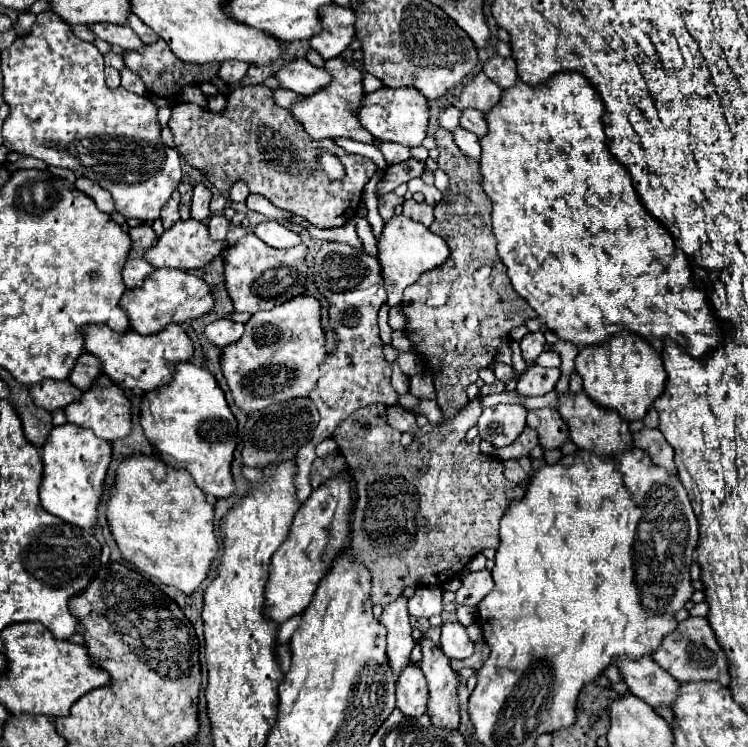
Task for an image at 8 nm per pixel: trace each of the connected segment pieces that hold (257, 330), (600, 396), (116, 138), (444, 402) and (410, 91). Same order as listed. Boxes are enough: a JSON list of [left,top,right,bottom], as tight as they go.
[[222,295,326,413],[574,333,666,423],[2,11,180,219],[402,129,536,415],[358,87,430,149]]

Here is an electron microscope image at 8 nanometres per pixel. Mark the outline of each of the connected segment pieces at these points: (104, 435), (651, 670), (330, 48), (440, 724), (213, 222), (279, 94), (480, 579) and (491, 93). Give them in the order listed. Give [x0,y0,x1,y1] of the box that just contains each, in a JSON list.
[[66,375,132,441],[616,657,680,707],[310,5,356,59],[420,639,458,731],[208,213,230,239],[274,87,304,107],[456,569,494,605],[454,73,504,113]]

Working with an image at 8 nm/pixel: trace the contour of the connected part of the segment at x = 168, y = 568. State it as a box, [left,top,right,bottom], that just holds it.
[108,455,218,595]

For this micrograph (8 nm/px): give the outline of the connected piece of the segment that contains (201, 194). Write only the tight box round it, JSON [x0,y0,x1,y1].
[192,183,210,221]

